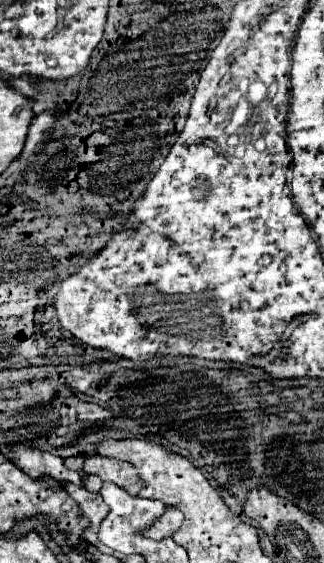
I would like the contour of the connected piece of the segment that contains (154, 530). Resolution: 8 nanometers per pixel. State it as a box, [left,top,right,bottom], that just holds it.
[140,507,184,541]

